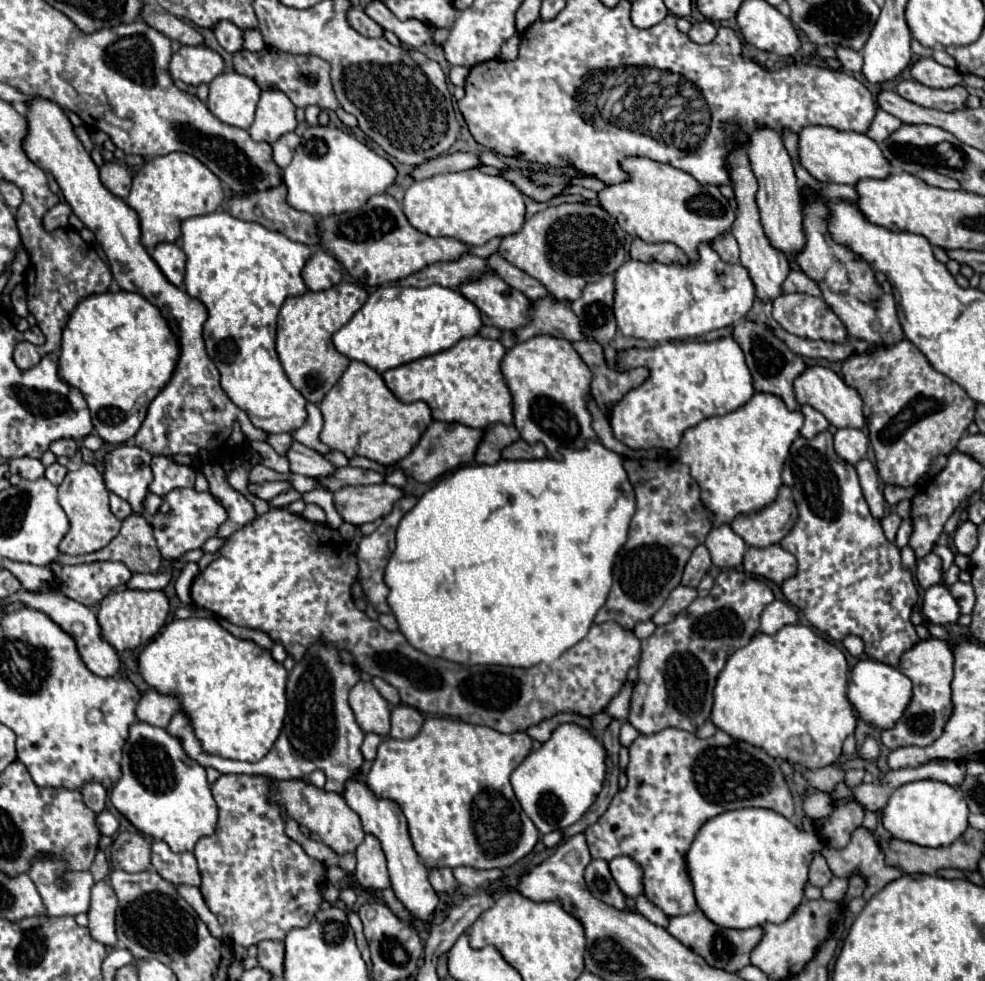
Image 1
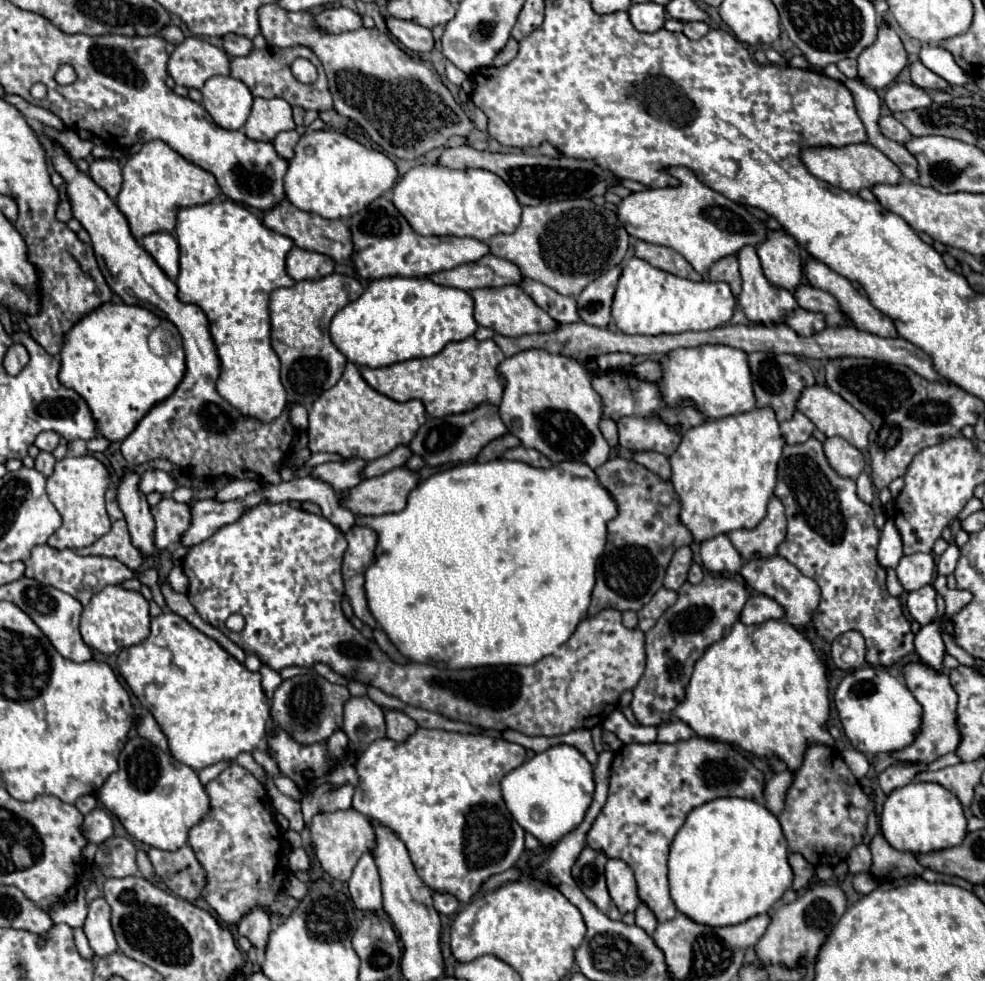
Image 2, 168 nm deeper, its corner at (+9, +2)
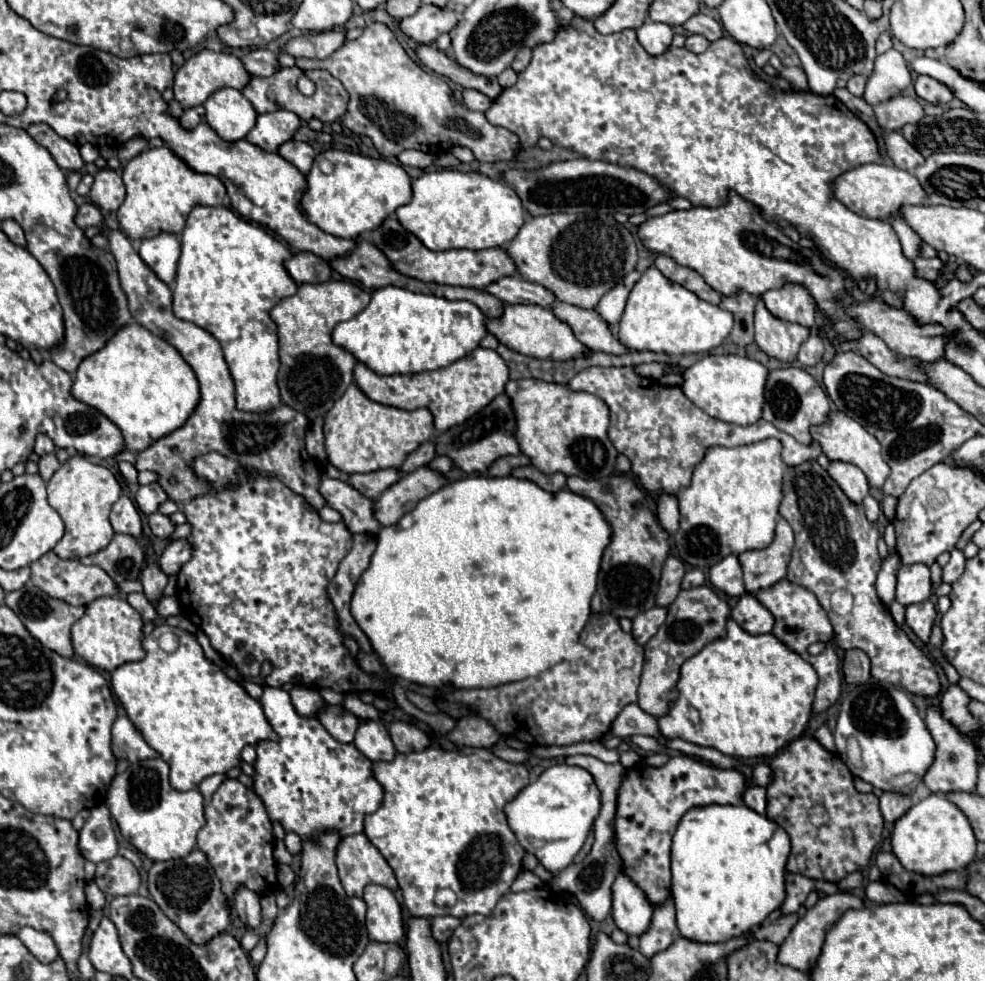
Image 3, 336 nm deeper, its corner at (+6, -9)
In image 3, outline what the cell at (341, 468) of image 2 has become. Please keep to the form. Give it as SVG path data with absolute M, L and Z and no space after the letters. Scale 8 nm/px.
M387 468L387 470L375 470L367 474L349 474L347 484L351 484L355 490L359 490L363 496L377 500L383 490L387 490L391 484L395 484L401 478L399 470Z

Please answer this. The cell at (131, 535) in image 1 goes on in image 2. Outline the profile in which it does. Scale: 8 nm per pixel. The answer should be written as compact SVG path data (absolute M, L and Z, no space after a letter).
M124 519L112 523L112 529L106 535L102 535L96 543L78 549L76 553L78 555L112 557L112 559L118 559L120 563L124 563L132 571L136 571L144 561L142 553L130 541L130 533L128 533L128 527L126 527Z

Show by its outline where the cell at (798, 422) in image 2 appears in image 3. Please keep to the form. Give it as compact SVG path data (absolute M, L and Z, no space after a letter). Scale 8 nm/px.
M633 366L623 368L587 368L579 372L571 382L571 390L583 390L601 398L611 410L609 438L617 452L631 460L631 470L647 496L657 500L659 492L677 494L681 486L689 486L693 468L703 460L709 446L743 446L763 438L777 438L783 444L783 462L797 466L813 460L821 454L819 442L799 444L793 436L777 430L773 424L759 420L751 426L727 424L711 418L697 408L677 386L661 386L657 380L643 378L633 372Z

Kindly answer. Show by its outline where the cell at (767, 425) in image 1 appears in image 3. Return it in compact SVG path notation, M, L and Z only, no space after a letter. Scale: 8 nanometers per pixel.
M775 438L739 448L707 448L691 484L677 494L681 524L673 542L681 560L695 568L709 568L729 554L765 548L779 520L783 472L781 444Z

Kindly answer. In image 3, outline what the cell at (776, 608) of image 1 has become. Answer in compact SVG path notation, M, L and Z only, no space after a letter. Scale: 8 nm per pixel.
M753 594L741 596L731 612L731 618L749 634L767 634L775 624L771 612L767 612L767 608L763 608L763 604Z

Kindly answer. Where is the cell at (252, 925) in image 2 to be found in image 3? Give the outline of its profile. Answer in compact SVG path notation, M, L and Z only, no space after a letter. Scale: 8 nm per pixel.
M239 888L235 898L233 898L233 908L235 914L239 916L239 920L249 928L255 930L261 924L261 904L259 904L259 896L247 888Z

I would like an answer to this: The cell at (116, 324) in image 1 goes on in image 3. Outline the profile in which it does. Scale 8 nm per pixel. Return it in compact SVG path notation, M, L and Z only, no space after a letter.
M131 322L127 328L119 328L99 352L79 364L71 394L103 412L121 430L125 448L139 452L183 426L199 402L199 382L169 342Z

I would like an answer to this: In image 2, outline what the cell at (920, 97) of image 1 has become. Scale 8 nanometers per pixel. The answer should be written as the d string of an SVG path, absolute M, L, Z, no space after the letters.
M894 83L888 87L884 103L892 113L896 113L896 111L912 111L912 109L928 107L932 105L932 97L924 89L912 83Z

